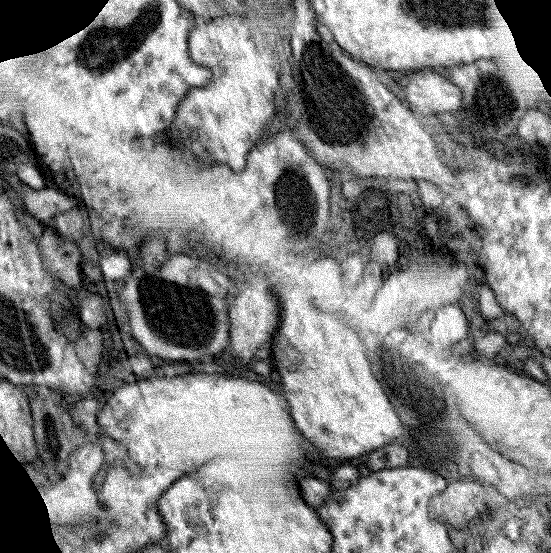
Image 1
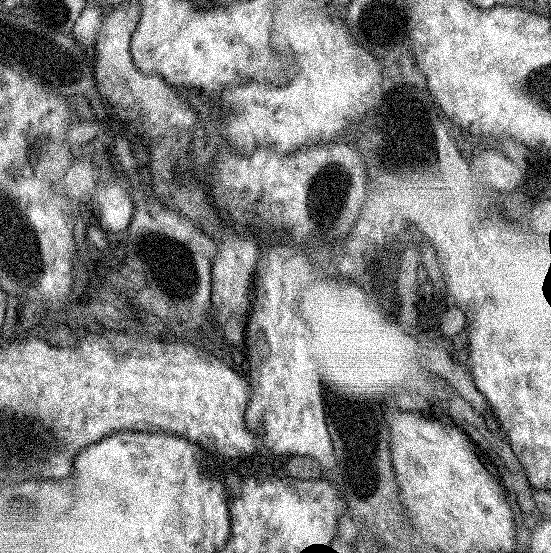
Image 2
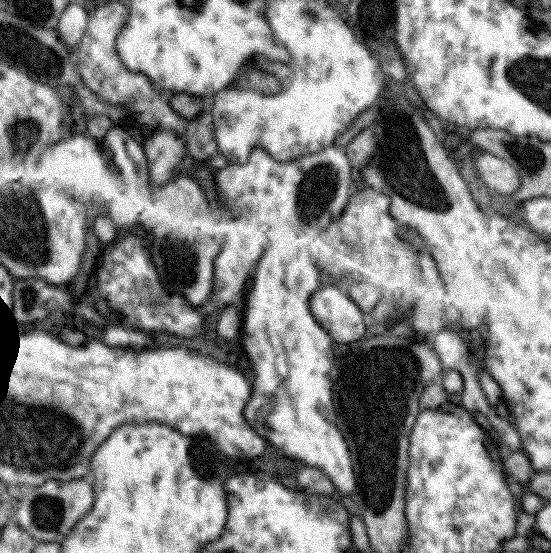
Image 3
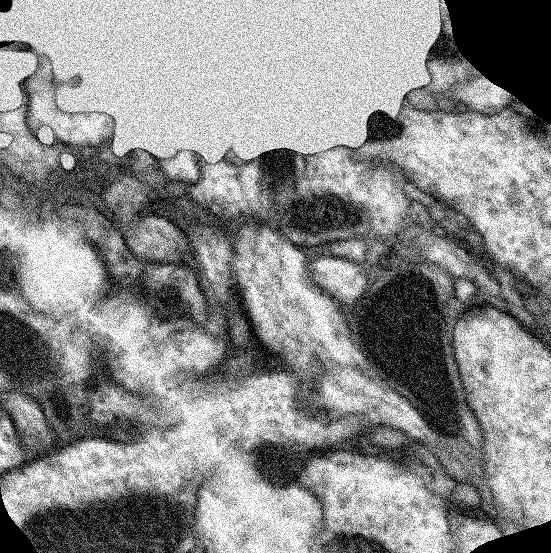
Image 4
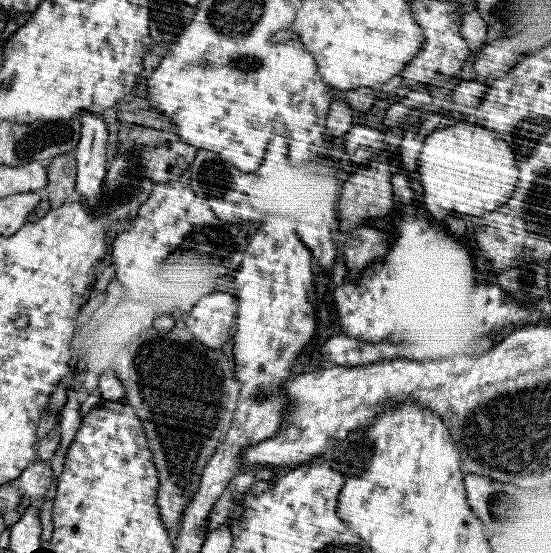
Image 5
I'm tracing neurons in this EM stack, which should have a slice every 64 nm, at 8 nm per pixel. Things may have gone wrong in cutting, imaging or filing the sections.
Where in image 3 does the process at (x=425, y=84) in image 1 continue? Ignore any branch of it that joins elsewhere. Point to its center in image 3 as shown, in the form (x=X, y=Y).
(x=496, y=173)

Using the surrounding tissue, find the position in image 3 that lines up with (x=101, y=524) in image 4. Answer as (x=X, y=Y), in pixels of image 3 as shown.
(x=14, y=413)

